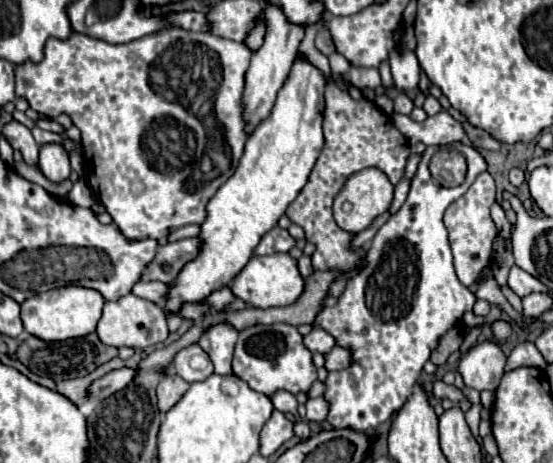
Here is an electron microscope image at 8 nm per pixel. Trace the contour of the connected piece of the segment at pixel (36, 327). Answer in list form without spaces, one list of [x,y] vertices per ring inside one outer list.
[[[75,285],[51,289],[49,293],[39,293],[29,301],[21,303],[21,321],[27,333],[43,341],[65,341],[75,337],[85,337],[95,331],[95,325],[101,317],[103,297],[93,289],[81,289]]]

